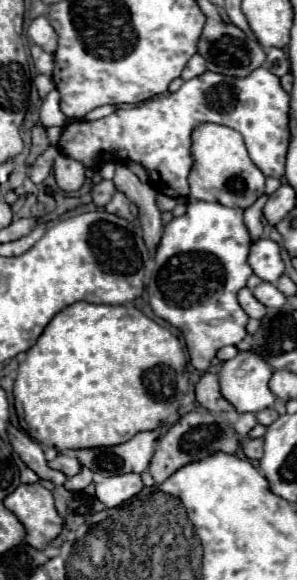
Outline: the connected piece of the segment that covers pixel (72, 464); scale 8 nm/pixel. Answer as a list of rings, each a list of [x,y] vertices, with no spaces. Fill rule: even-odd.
[[[57,455],[51,463],[49,463],[51,469],[57,469],[57,471],[63,471],[67,477],[73,477],[81,471],[81,465],[79,461],[73,457],[73,455]]]

